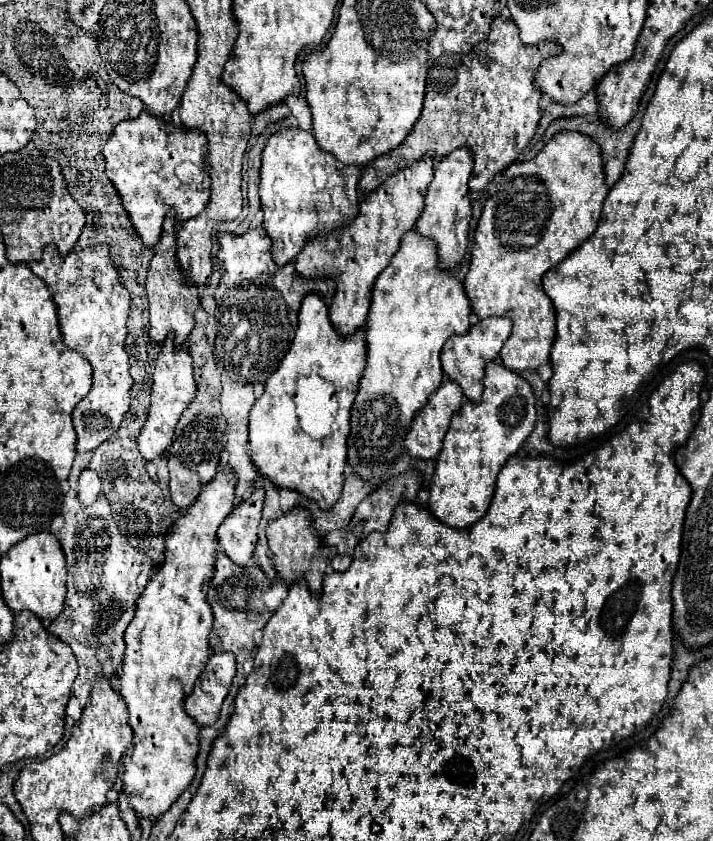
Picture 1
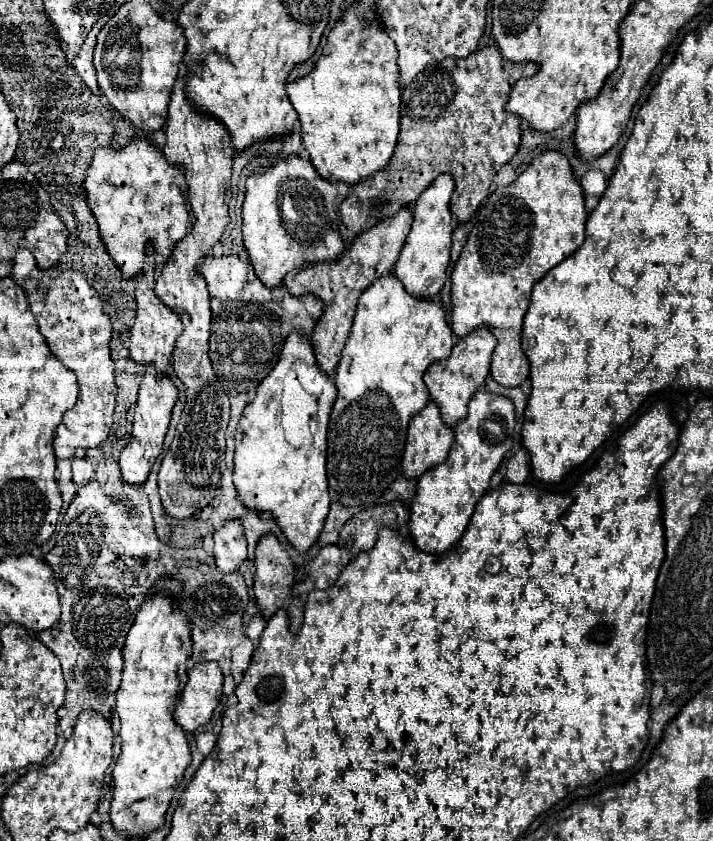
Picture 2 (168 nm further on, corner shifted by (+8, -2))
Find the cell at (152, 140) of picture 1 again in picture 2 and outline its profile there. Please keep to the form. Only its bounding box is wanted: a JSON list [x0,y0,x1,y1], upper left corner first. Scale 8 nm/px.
[83,136,191,278]

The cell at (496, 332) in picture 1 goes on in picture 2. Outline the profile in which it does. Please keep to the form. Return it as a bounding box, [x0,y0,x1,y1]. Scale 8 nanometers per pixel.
[423,328,497,426]

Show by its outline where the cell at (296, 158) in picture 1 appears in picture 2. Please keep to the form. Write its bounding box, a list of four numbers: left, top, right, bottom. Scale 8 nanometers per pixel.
[243,154,349,288]

